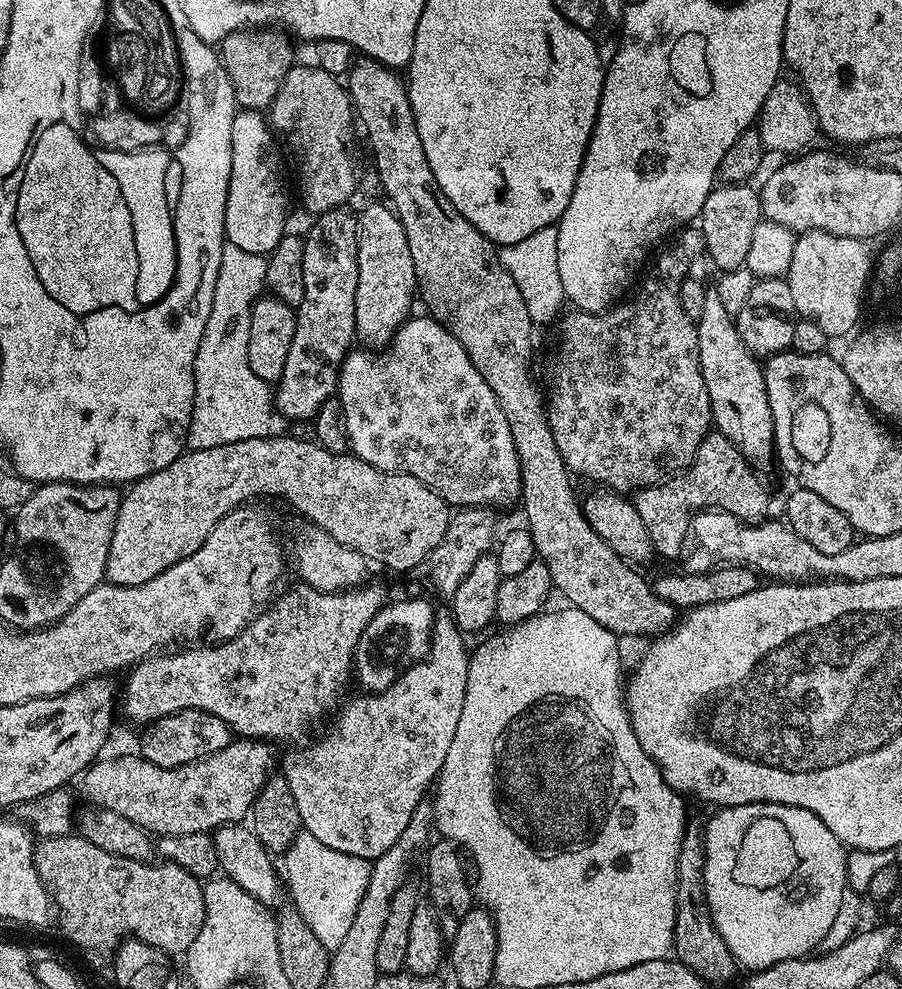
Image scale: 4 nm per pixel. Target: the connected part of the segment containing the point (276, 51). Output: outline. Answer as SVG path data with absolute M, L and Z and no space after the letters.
M280 30L235 32L220 41L218 51L220 63L232 83L233 97L237 105L244 110L271 108L286 74L296 64L293 41Z

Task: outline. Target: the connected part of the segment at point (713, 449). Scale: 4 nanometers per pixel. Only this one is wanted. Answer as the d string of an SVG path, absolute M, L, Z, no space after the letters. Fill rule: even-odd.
M715 430L709 431L698 446L696 457L683 472L651 488L641 488L635 493L634 503L657 557L672 560L685 551L688 528L697 512L718 508L744 520L747 524L759 524L769 515L768 492L759 480L757 469L742 458L742 454L726 438ZM768 512L768 513L767 513Z

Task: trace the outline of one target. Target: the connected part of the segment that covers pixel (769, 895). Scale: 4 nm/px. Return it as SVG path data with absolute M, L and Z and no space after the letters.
M739 804L733 808L720 808L708 820L708 825L703 825L704 837L704 889L708 899L708 909L712 912L712 921L722 934L726 946L730 946L730 954L735 958L741 969L759 970L769 968L783 960L799 960L815 953L821 947L826 938L827 931L837 917L838 908L841 905L842 894L848 888L848 875L846 874L846 862L848 852L840 839L828 829L823 822L810 810L802 810L785 804Z

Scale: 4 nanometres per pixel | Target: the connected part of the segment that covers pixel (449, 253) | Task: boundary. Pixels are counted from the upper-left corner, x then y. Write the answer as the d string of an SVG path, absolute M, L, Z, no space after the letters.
M360 58L353 63L346 77L348 95L352 97L355 115L364 123L368 144L372 147L372 160L376 163L376 176L384 187L387 203L406 230L406 242L410 242L410 258L414 258L416 274L420 281L418 292L424 295L424 304L432 319L439 320L466 350L470 362L486 378L486 386L494 390L506 422L510 422L510 434L514 438L516 453L520 459L520 499L524 504L526 527L534 538L536 555L550 572L553 589L567 599L571 607L589 614L590 618L606 627L617 638L624 636L664 635L678 619L678 610L670 602L662 602L654 594L651 583L643 580L633 565L614 552L590 526L584 517L581 501L572 490L573 477L564 465L562 454L554 442L554 434L548 426L546 402L532 385L532 331L534 325L526 302L514 283L514 278L502 266L497 245L485 238L476 227L442 194L430 162L426 162L426 150L422 150L422 138L418 138L418 126L414 122L414 110L410 106L407 83L399 71L387 68L376 60Z

